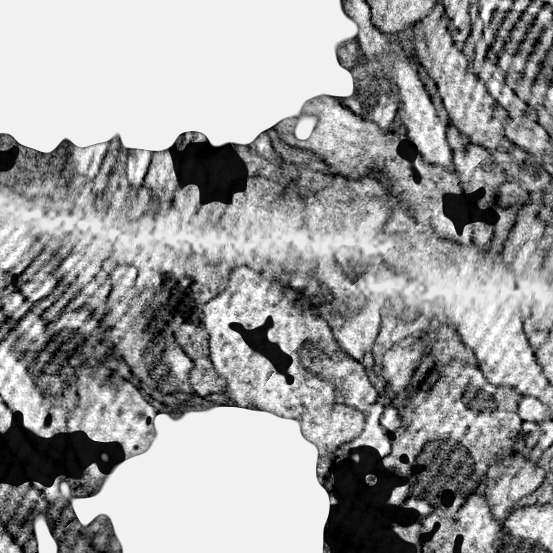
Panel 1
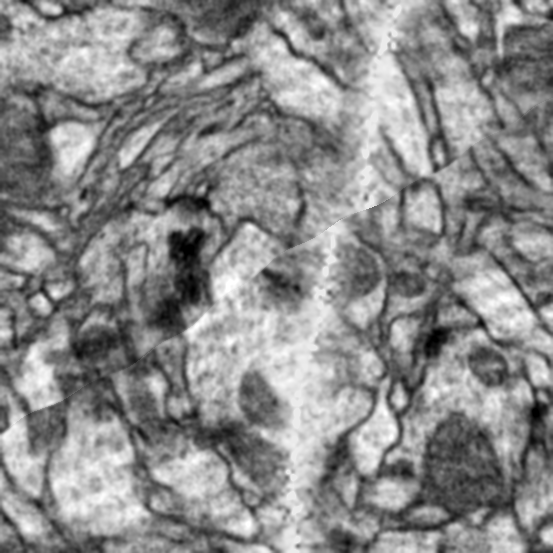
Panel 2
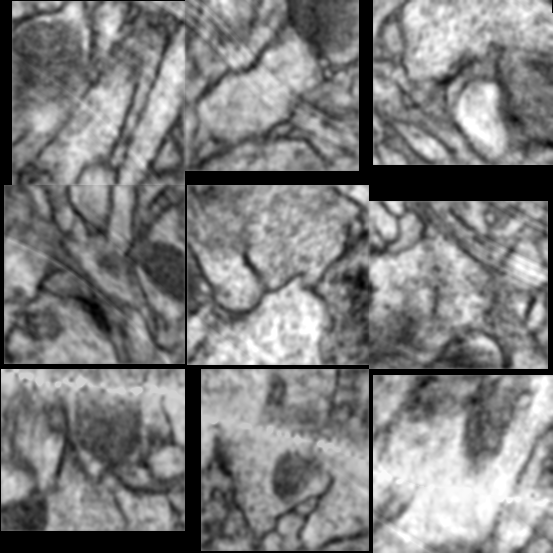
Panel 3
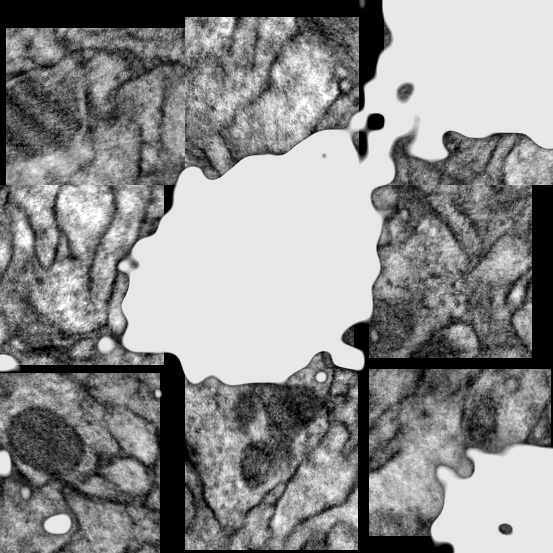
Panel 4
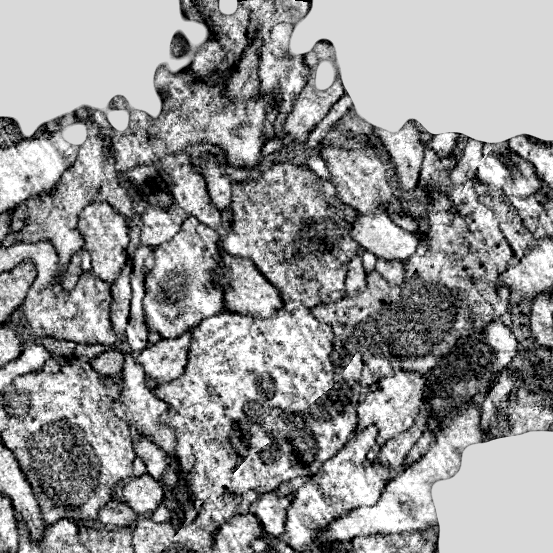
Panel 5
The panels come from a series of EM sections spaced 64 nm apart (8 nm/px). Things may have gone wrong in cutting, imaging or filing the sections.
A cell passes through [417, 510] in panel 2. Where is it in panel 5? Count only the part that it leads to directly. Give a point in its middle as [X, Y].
[117, 514]

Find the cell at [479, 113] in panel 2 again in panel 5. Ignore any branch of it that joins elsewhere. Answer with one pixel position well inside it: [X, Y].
[93, 178]

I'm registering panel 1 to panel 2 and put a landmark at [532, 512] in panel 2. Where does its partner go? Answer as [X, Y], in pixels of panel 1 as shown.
[503, 503]

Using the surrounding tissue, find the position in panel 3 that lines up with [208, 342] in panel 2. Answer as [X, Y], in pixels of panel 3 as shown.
[301, 346]

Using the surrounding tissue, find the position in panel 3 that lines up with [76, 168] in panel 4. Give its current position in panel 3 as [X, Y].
[74, 127]

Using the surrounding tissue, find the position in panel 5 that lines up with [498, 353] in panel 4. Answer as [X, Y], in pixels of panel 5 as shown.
[537, 355]

